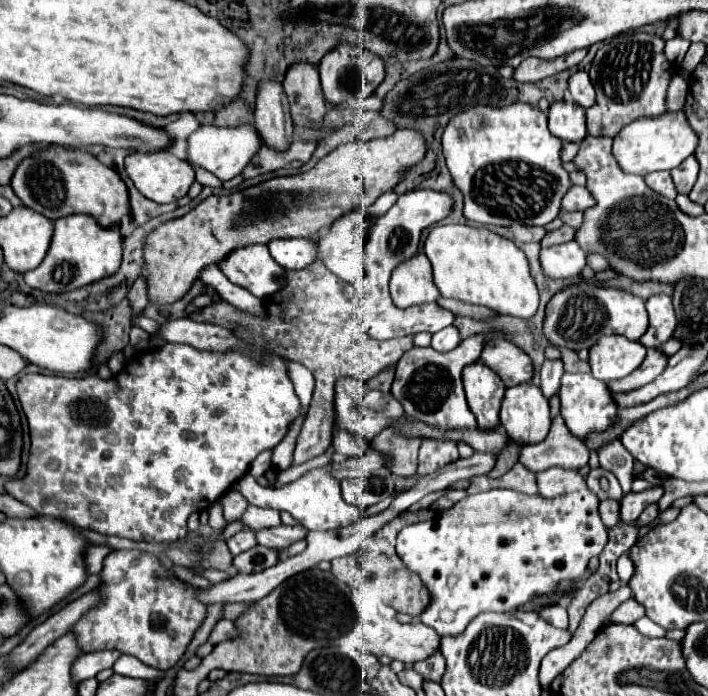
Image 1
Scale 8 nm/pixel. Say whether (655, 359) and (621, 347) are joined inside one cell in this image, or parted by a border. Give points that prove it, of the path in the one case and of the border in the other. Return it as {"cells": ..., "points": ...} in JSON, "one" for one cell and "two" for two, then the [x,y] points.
{"cells":"two","points":[[607,383],[626,379],[626,376],[637,370],[646,357],[647,349]]}

